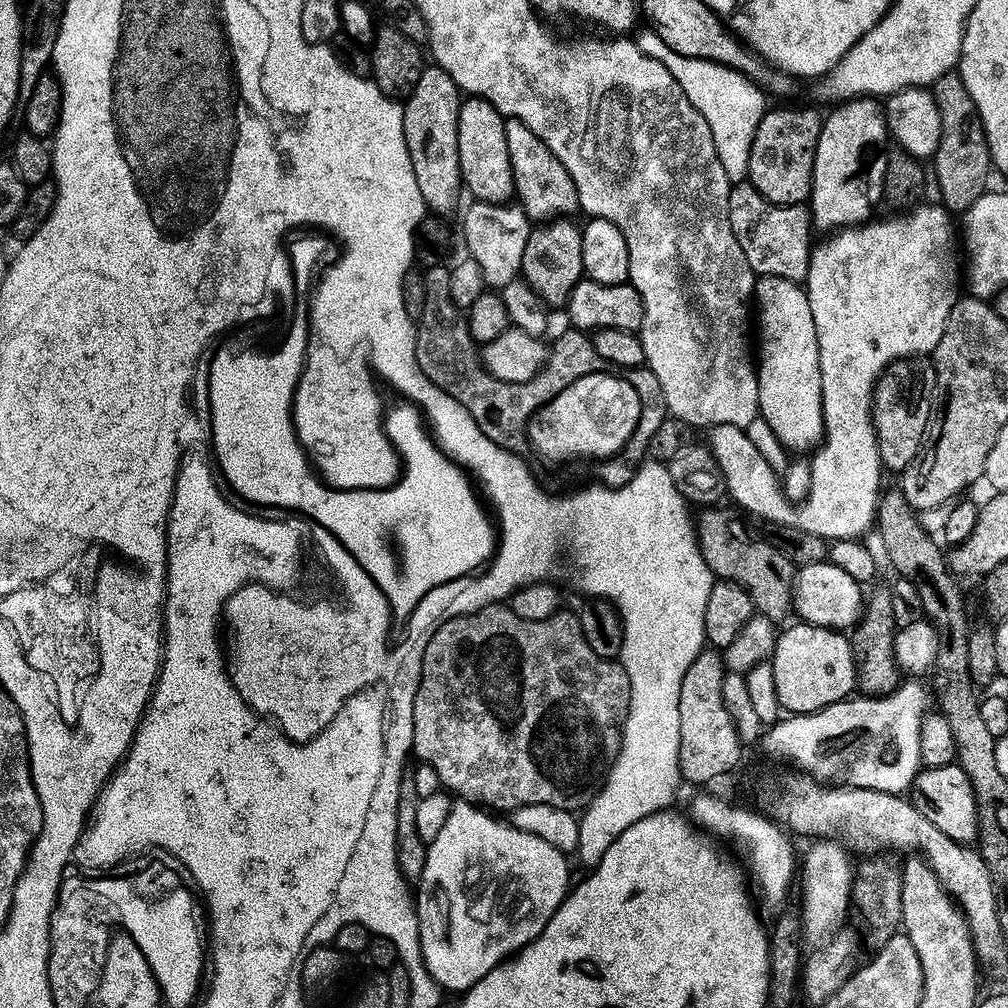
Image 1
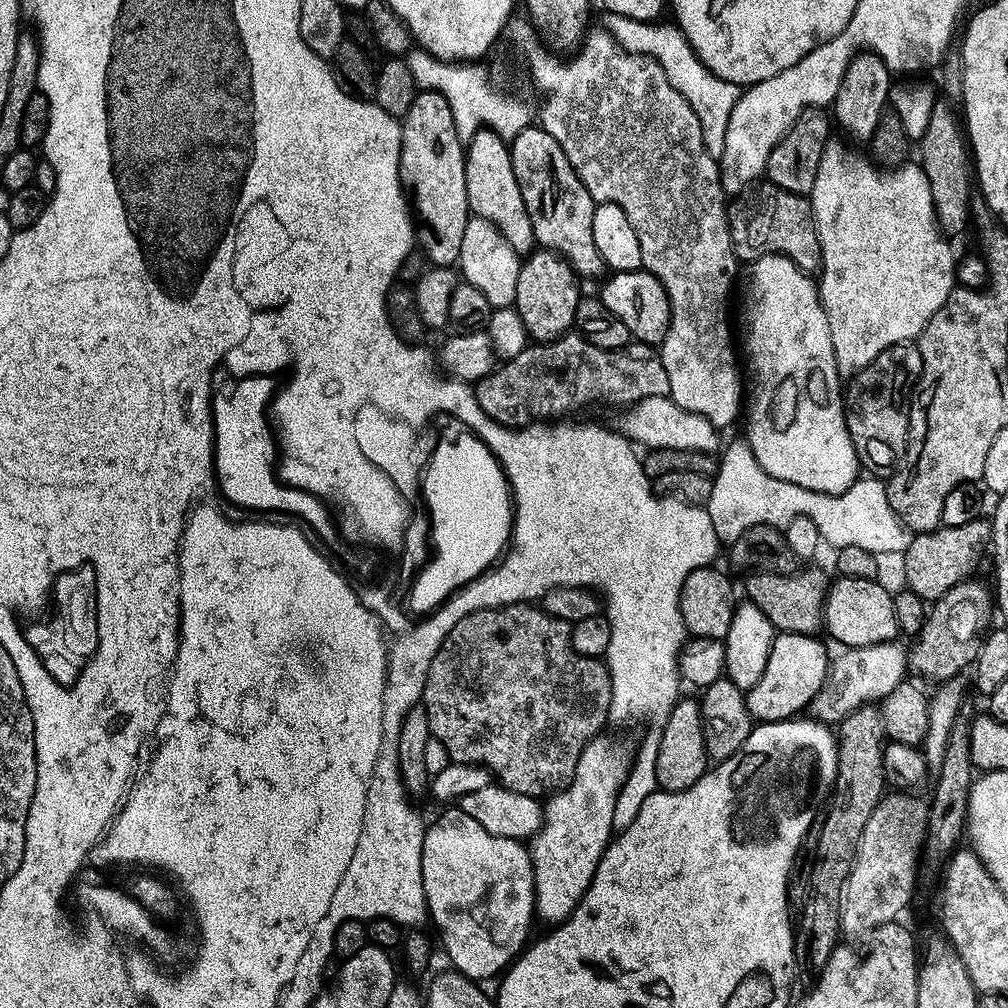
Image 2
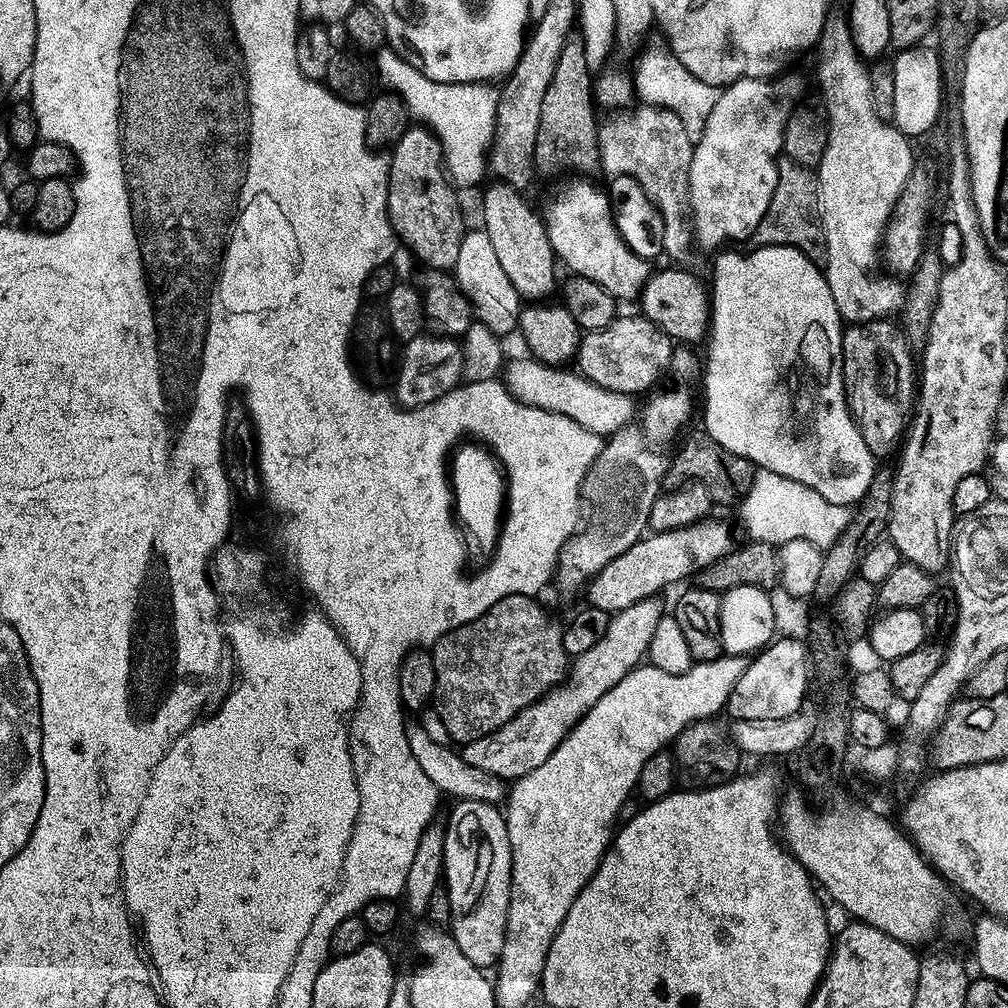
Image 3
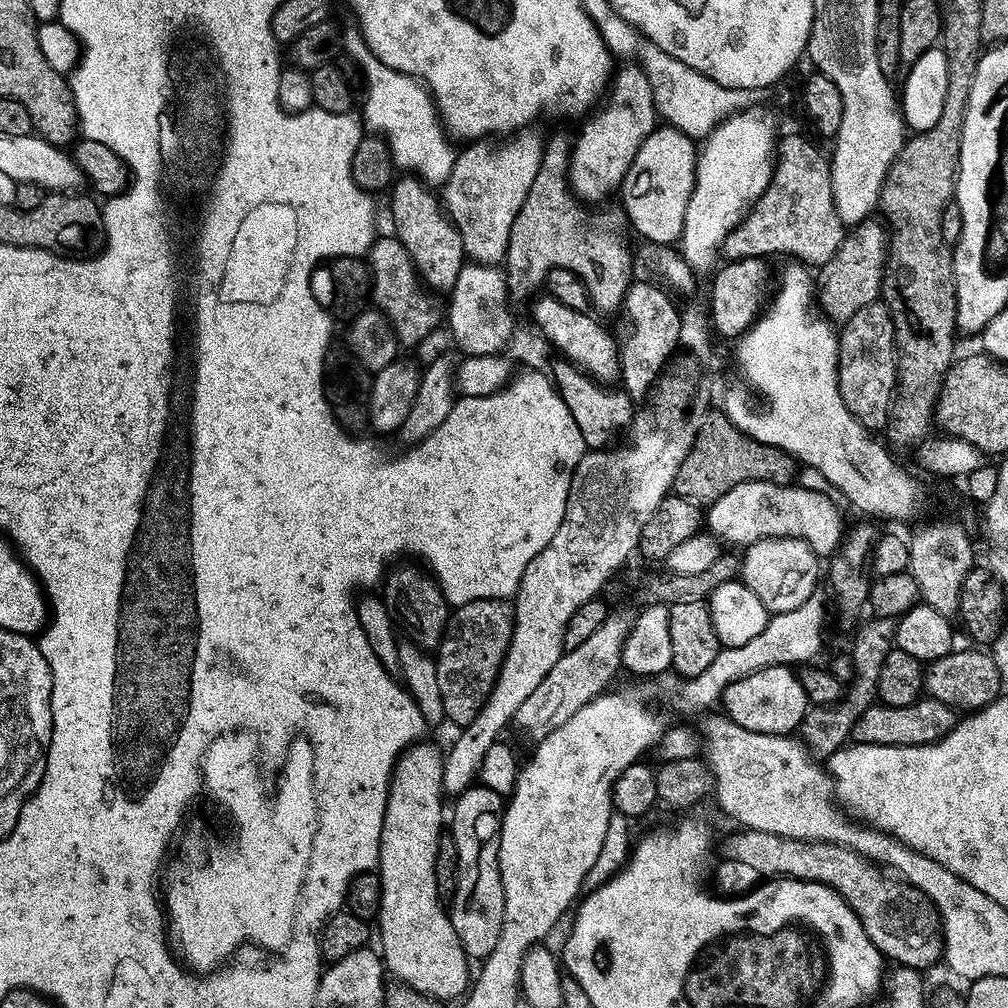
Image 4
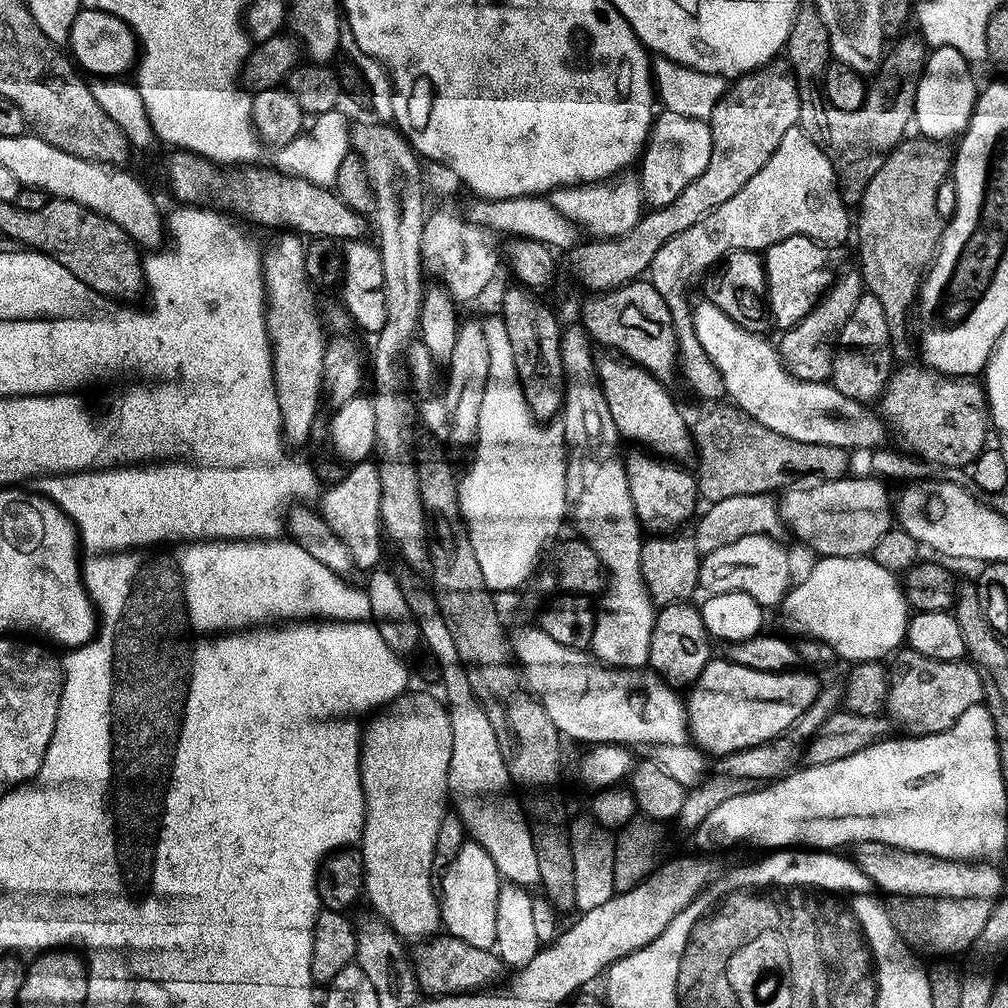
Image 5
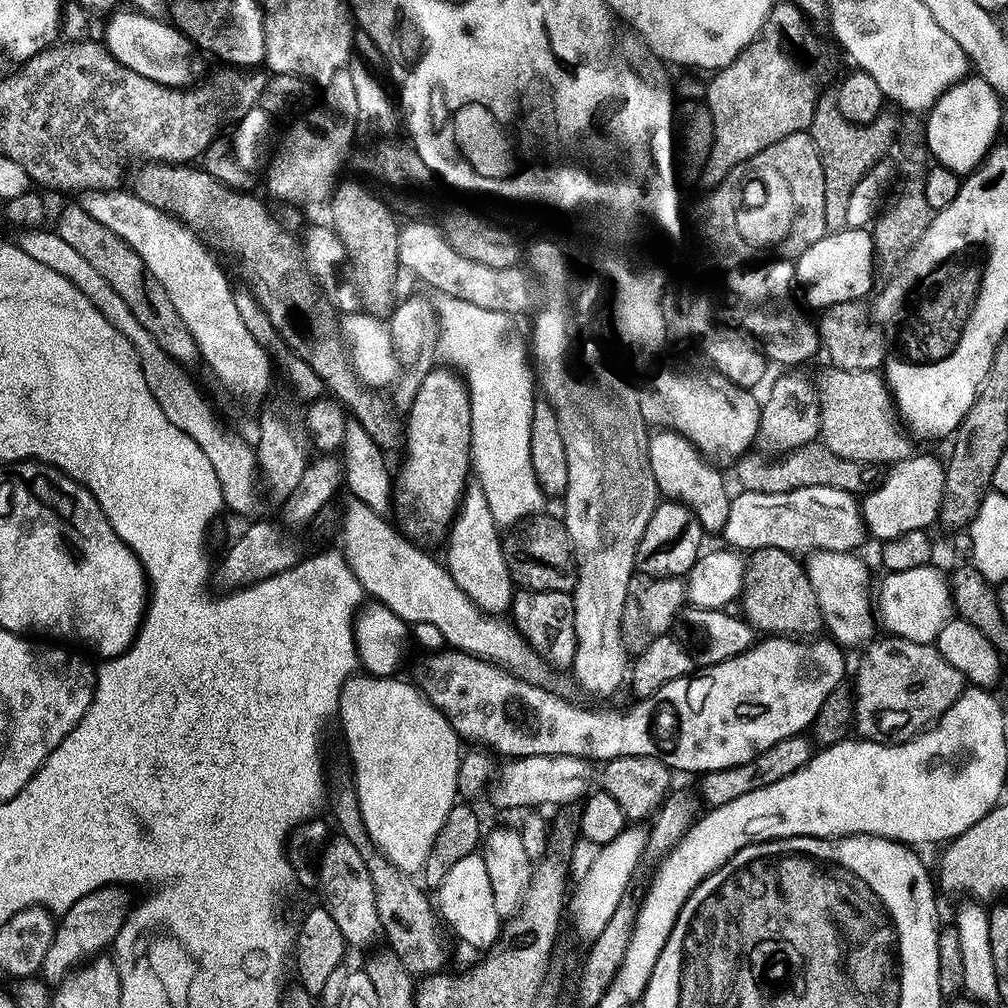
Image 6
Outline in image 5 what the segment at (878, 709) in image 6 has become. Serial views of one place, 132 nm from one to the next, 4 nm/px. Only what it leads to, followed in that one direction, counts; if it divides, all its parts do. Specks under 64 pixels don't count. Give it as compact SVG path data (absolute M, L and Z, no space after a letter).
M909 648L901 649L894 658L892 682L886 696L886 710L889 710L891 721L902 726L910 736L925 736L930 733L944 732L950 728L972 705L981 703L984 699L981 675L977 668L967 659L940 660L927 658Z

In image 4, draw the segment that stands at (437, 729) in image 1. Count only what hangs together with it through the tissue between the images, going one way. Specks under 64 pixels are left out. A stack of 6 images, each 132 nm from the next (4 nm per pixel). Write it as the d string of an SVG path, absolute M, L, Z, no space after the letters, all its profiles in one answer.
M507 599L475 600L451 613L440 647L434 652L442 706L449 721L465 726L478 718L499 676L513 630L515 614Z

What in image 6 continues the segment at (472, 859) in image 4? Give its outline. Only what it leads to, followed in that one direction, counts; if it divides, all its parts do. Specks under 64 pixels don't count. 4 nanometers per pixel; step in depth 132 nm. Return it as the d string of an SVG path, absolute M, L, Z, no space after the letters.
M473 854L455 862L438 889L438 912L443 923L448 924L472 948L487 950L500 938L502 918L494 910L494 890L490 890L490 874L486 874L483 855Z

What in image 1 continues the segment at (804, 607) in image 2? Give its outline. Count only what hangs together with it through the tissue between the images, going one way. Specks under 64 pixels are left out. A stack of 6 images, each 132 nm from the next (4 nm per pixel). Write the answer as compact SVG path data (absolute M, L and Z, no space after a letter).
M705 507L701 511L704 513L695 517L696 541L700 544L702 558L713 577L742 586L742 590L750 594L753 609L759 615L780 622L794 608L794 565L781 554L773 541L771 544L768 540L751 536L747 526L740 521L739 511L731 512L724 507Z

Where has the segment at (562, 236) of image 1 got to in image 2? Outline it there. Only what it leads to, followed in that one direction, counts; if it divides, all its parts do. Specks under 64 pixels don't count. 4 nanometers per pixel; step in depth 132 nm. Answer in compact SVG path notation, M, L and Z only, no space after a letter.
M533 250L523 257L518 270L518 290L516 291L516 312L521 316L522 325L533 341L557 340L559 336L571 333L576 323L576 311L582 295L581 281L564 257L555 251Z

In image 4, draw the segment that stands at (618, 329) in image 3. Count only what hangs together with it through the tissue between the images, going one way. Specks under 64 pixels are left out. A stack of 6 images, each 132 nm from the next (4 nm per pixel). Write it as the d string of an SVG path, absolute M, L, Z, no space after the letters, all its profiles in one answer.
M640 279L628 288L622 309L622 316L628 319L628 333L625 334L624 341L623 338L619 341L618 351L622 388L633 402L640 402L644 395L649 395L650 389L665 371L666 365L677 355L681 347L681 315L681 309L676 309L675 302L662 289Z

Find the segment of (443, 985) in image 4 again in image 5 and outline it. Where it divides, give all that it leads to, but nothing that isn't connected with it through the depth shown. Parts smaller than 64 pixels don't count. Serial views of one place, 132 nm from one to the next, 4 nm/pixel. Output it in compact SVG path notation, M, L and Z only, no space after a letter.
M409 691L407 694L399 696L387 705L383 710L377 711L363 725L362 743L360 746L360 781L362 782L362 790L364 791L364 833L360 835L360 843L358 845L358 853L363 861L364 879L363 879L363 895L372 903L372 908L377 917L386 921L391 928L396 931L397 936L405 942L424 942L429 938L437 935L441 931L442 921L440 918L440 902L438 899L437 889L432 889L432 877L434 871L432 868L432 859L435 852L435 840L439 834L439 824L442 822L446 813L446 807L449 803L449 792L447 786L447 771L450 767L451 754L451 726L448 717L447 707L438 699L427 696L424 692Z

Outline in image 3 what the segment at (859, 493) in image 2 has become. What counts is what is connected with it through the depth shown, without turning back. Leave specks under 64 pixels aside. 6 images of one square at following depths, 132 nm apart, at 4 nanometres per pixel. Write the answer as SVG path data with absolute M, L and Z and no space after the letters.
M757 469L753 473L752 484L739 504L740 518L749 537L775 548L790 540L804 539L826 550L844 532L852 515L847 505L826 501L822 494L805 483L764 469Z

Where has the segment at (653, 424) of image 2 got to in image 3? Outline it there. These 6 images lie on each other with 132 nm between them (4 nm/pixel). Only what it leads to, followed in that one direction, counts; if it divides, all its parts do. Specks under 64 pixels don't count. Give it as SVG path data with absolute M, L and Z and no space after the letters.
M531 358L523 359L507 361L502 372L502 383L515 400L526 406L562 414L601 438L612 436L632 422L637 415L638 404L633 397L614 390L606 390L587 380L579 371L567 372L569 369L564 366L543 364L542 361Z

